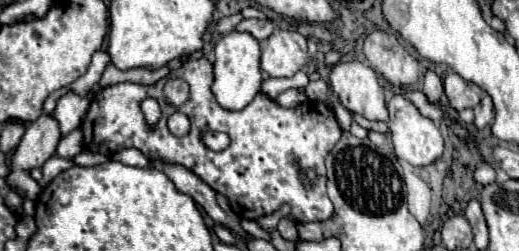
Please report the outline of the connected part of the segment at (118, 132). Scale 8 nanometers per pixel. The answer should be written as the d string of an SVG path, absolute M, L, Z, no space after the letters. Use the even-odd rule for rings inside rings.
M190 58L174 72L174 76L184 78L190 84L190 100L180 108L174 108L160 98L160 82L150 86L122 82L98 90L80 124L84 134L84 150L112 156L114 152L136 148L150 160L182 164L202 182L210 184L214 192L226 194L232 210L242 218L258 220L264 214L276 212L282 204L290 204L290 216L296 222L316 222L332 216L334 206L326 194L324 158L340 140L340 126L330 106L322 102L304 102L296 108L282 108L272 98L258 92L246 108L226 110L212 94L214 74L212 64L206 58ZM146 96L156 98L162 110L162 116L154 126L146 122L140 110L140 102ZM174 112L184 112L188 116L190 132L186 136L174 136L168 130L166 120ZM206 132L228 134L230 146L222 152L206 148L202 142Z

